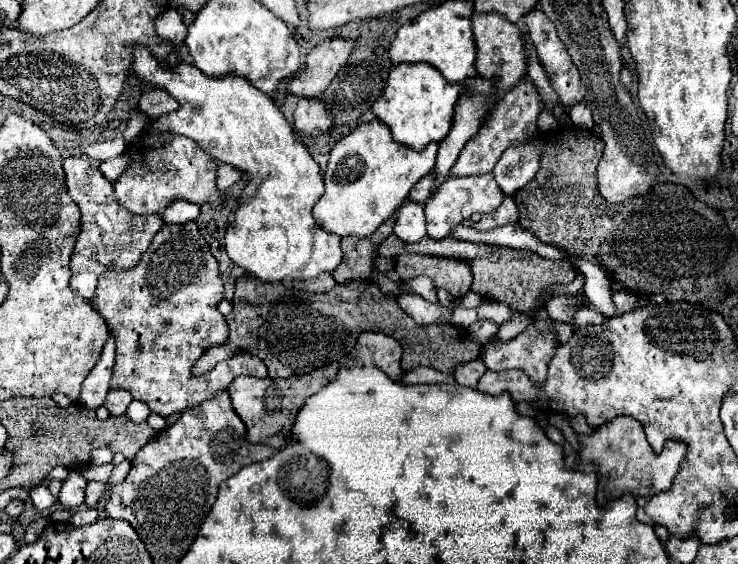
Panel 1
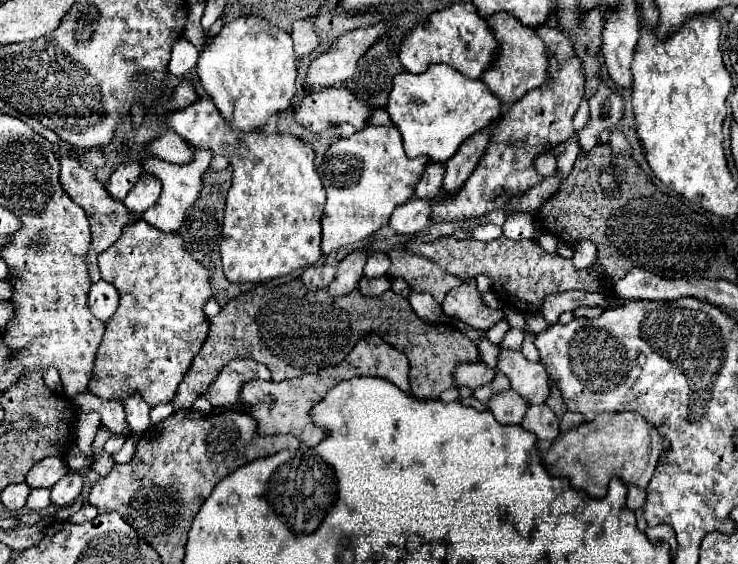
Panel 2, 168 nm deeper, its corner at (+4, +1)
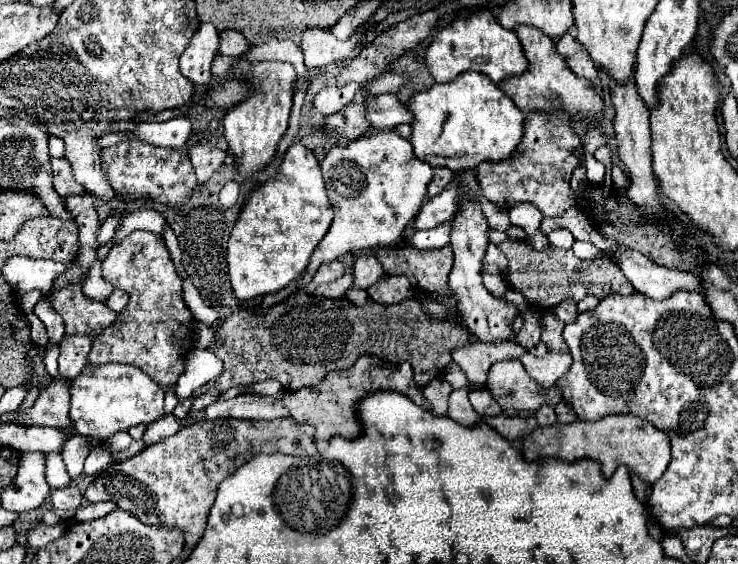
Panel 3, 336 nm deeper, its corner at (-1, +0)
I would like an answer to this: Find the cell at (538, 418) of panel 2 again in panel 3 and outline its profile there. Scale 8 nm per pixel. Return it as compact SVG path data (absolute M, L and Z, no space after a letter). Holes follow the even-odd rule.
M543 404L543 406L535 412L535 420L537 420L537 426L551 426L551 424L557 422L557 414L555 414L553 406Z

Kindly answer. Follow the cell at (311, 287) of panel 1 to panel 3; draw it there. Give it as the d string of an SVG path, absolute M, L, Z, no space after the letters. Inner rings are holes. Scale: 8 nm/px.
M329 262L329 264L323 264L315 276L313 276L313 284L323 284L323 282L333 282L337 278L341 278L345 274L345 268L341 262Z

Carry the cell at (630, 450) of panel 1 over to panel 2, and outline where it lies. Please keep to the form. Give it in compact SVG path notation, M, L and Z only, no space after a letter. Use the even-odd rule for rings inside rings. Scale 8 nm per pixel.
M630 411L602 413L594 421L580 423L562 433L552 447L542 455L542 465L554 477L568 477L576 489L586 491L590 497L604 497L608 481L616 475L626 485L646 489L660 455L668 449L666 439L658 435L656 427L650 427L646 419Z

